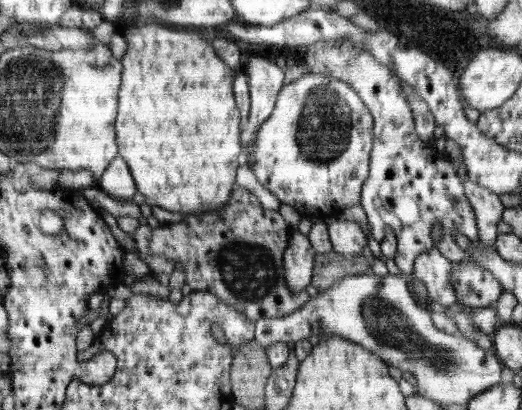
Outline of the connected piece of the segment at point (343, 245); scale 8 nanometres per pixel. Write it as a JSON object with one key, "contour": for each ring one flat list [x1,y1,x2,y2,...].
{"contour":[[334,218,333,223,328,225,328,232,331,235,332,249,338,253,357,255,367,246,363,228,344,218]]}

